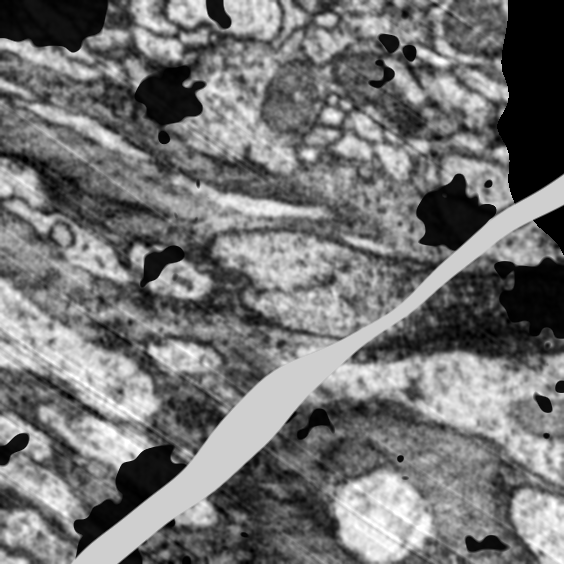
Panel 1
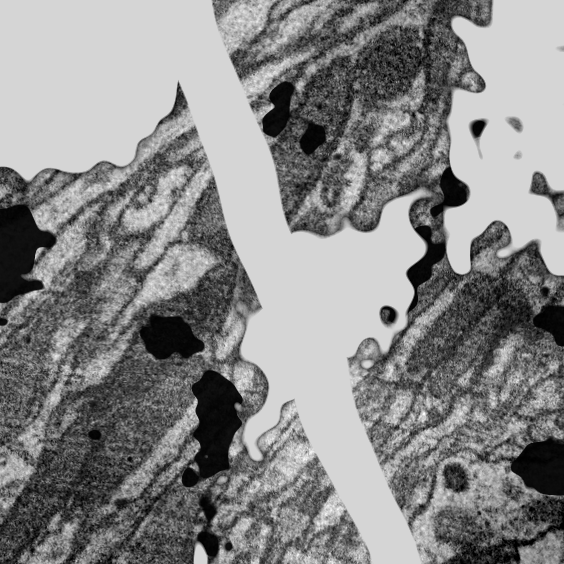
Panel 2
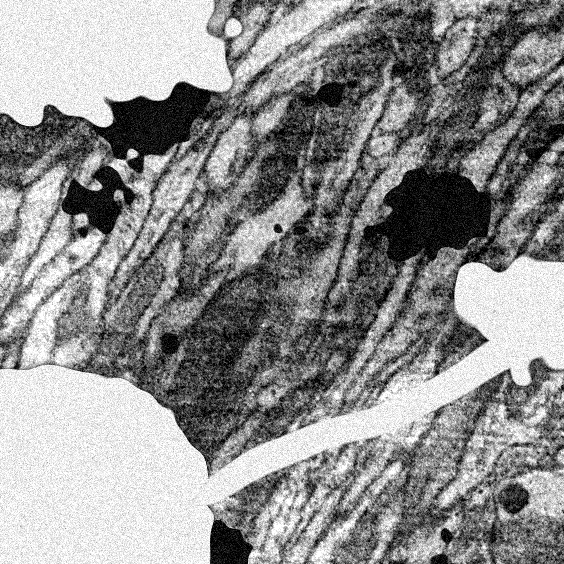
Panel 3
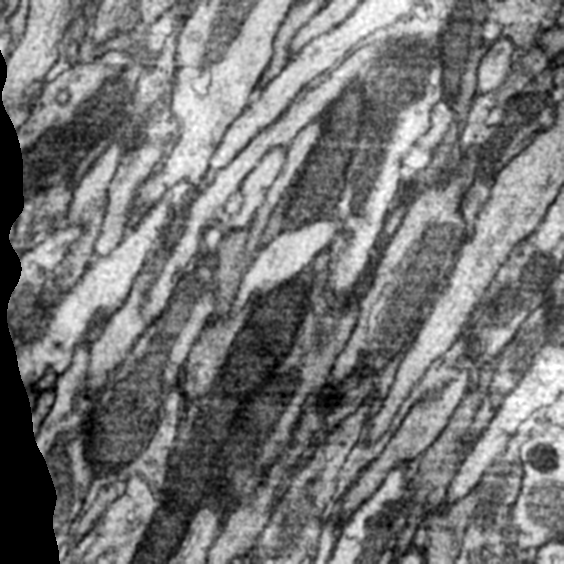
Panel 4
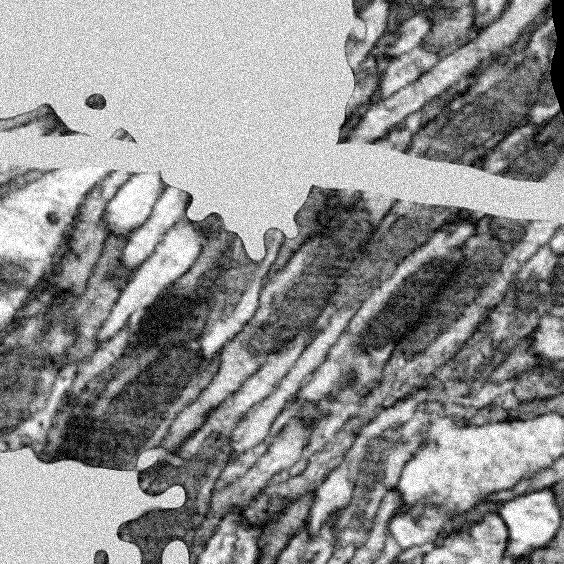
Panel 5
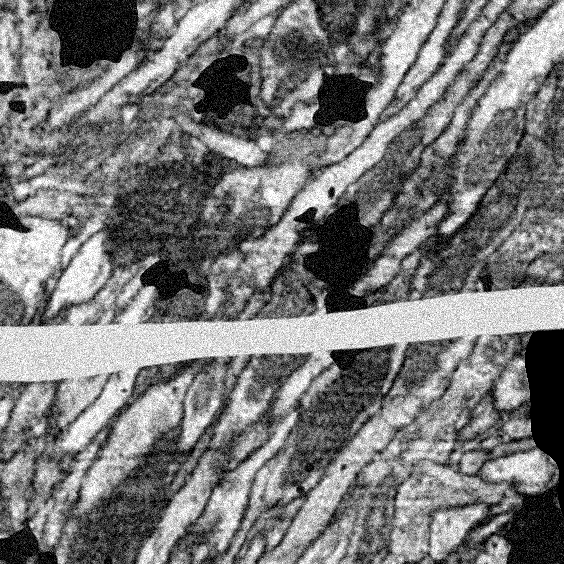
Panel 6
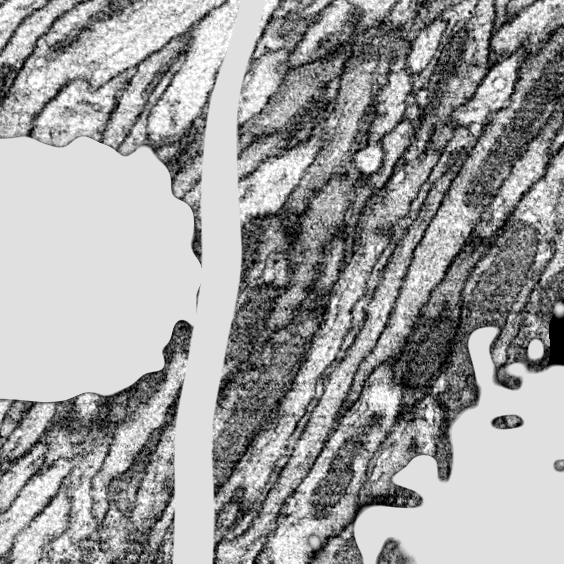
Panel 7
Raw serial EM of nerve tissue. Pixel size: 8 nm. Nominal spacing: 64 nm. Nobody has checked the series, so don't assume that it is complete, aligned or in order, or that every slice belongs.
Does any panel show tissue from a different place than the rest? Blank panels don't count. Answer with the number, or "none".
1

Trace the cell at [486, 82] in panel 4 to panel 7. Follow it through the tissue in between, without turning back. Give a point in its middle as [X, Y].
[427, 42]

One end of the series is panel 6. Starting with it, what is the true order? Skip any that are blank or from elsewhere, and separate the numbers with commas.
6, 5, 2, 4, 3, 7

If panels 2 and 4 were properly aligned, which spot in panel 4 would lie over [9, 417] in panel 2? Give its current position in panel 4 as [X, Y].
[125, 448]

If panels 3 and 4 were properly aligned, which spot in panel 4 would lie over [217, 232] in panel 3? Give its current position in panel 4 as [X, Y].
[259, 237]

